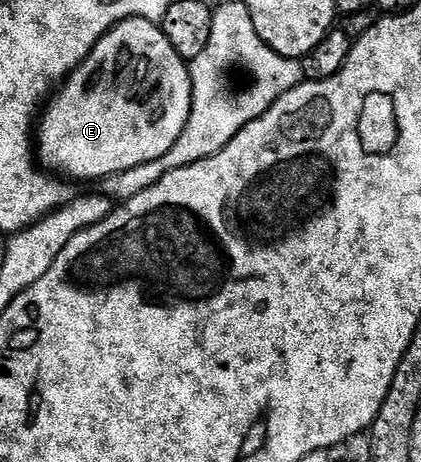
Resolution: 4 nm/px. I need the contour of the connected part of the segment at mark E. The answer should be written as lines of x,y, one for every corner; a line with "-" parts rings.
129,18
120,23
119,26
113,26
98,43
83,62
81,62
73,74
69,75
57,87
56,93
45,103
40,117
36,122
36,158
39,163
51,175
61,176
66,180
75,180
79,178
82,182
90,182
93,178
105,180
111,178
113,174
123,174
140,164
148,164
152,160
160,160
169,150
180,140
184,128
190,119
190,109
194,99
194,78
192,77
191,67
188,62
178,54
173,44
169,42
168,36
162,30
157,21
149,18

